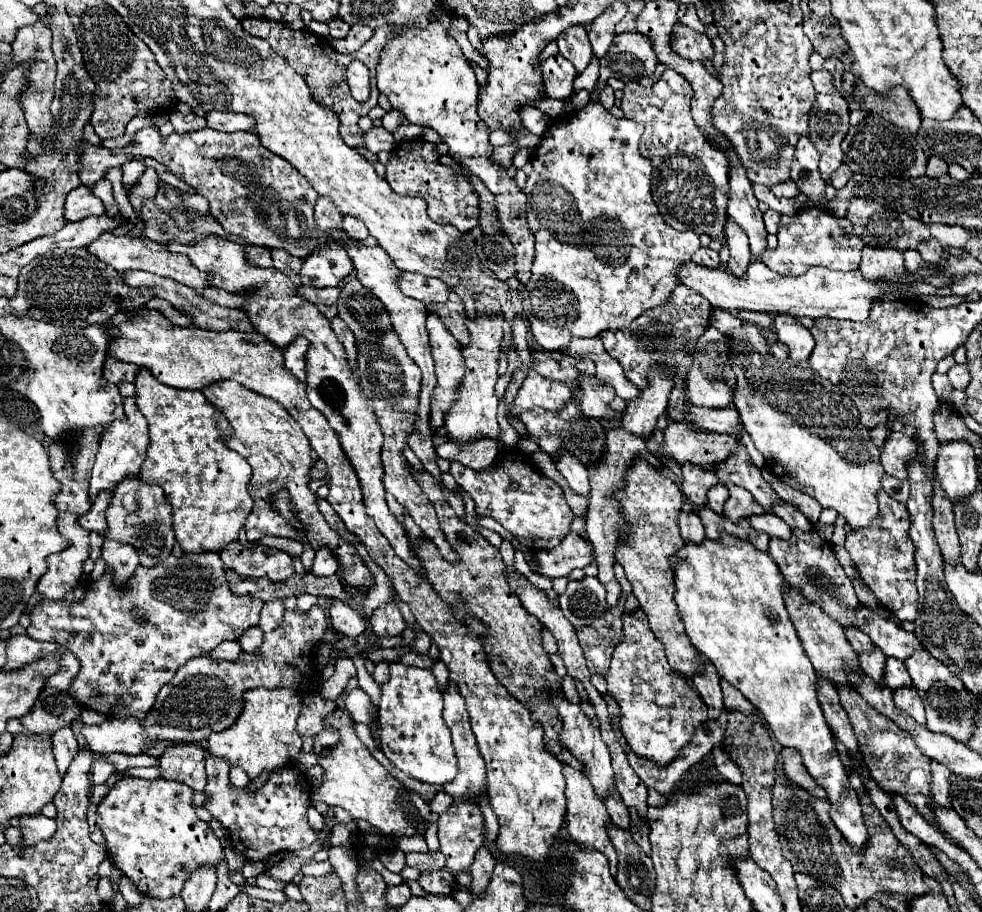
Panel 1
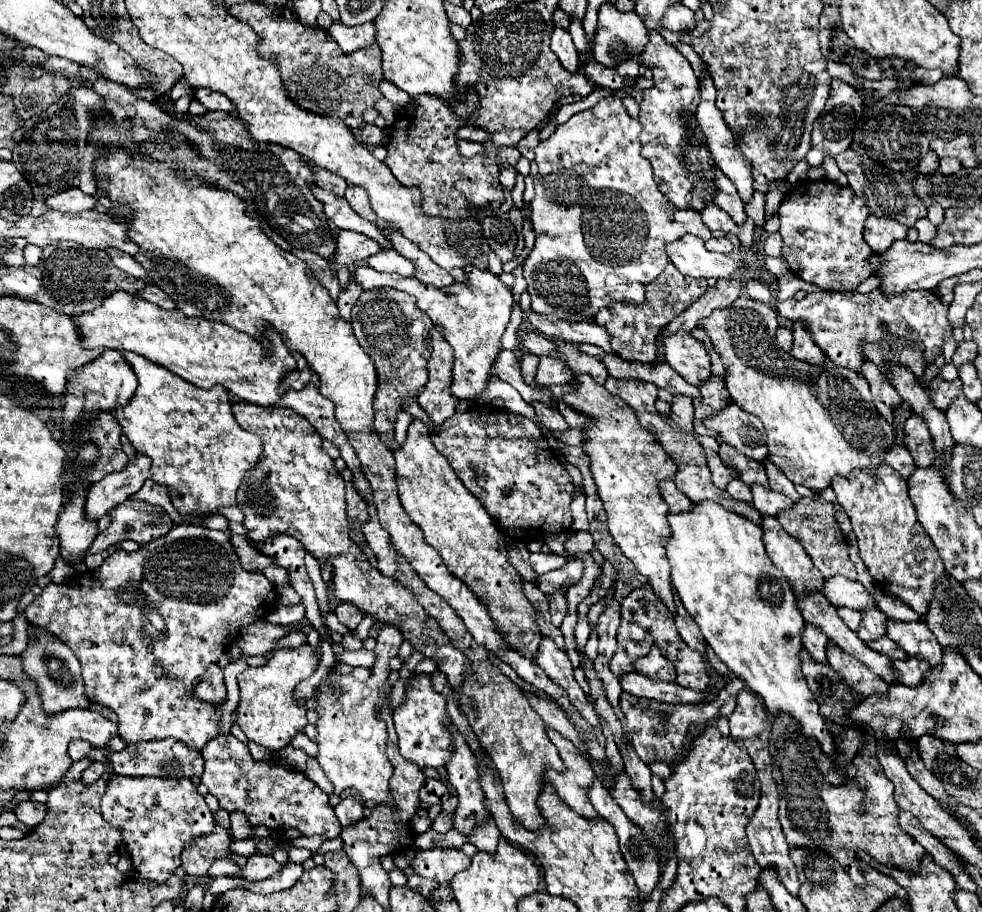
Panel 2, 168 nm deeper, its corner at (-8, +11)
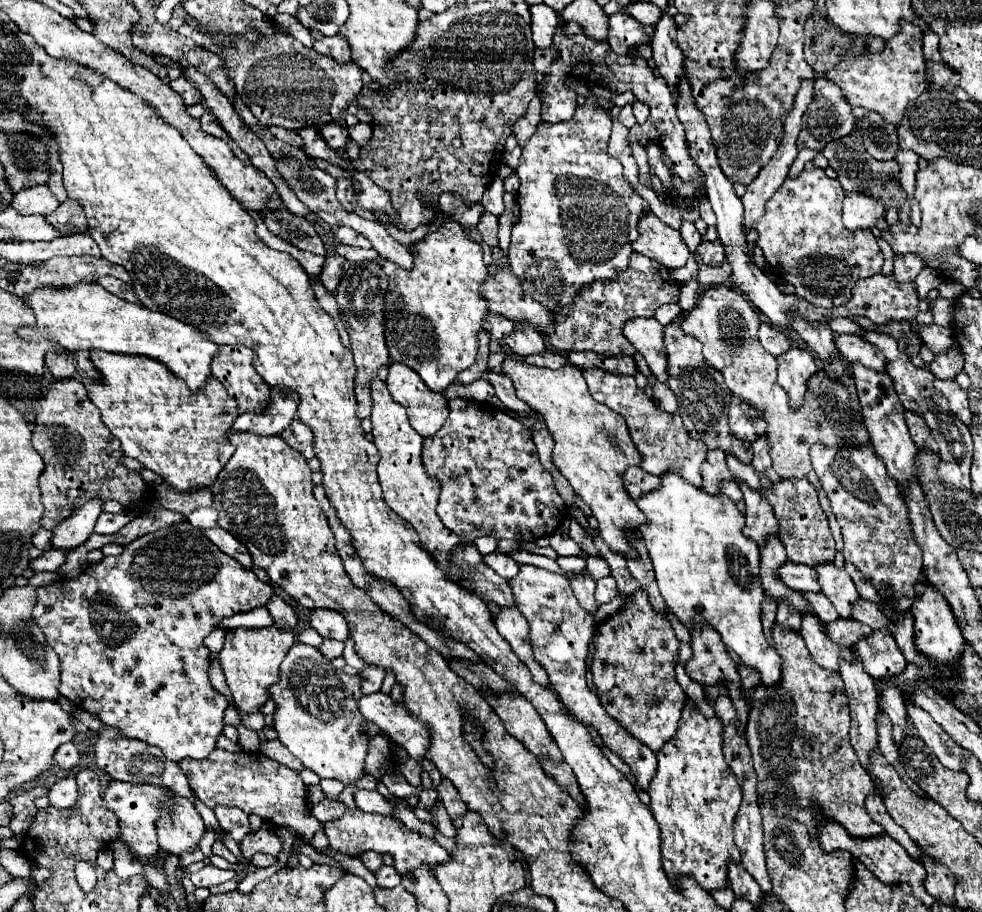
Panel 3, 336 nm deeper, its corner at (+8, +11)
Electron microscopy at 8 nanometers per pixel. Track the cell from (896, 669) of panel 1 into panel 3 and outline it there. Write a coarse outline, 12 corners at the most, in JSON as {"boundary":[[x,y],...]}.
{"boundary":[[856,620],[828,624],[828,636],[844,646],[854,646],[866,636]]}

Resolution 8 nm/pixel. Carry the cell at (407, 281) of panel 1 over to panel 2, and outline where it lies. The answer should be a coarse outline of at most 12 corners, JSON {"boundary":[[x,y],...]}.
{"boundary":[[380,250],[368,258],[378,272],[414,276],[414,264],[396,250]]}

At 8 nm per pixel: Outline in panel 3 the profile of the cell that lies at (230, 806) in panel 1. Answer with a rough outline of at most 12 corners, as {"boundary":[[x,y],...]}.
{"boundary":[[260,752],[182,760],[208,808],[236,806],[312,842],[298,772]]}

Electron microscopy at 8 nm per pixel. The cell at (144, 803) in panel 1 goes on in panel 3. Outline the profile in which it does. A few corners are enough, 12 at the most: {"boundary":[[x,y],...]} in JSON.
{"boundary":[[110,782],[104,806],[140,858],[158,854],[168,788]]}

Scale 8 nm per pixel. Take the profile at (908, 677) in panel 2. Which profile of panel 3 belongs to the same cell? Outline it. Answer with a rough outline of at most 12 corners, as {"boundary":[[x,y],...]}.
{"boundary":[[892,632],[858,640],[864,670],[874,680],[906,668]]}

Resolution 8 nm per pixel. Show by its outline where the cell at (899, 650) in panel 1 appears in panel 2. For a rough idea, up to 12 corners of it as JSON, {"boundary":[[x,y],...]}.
{"boundary":[[844,576],[824,580],[822,594],[838,608],[878,608],[874,596]]}

